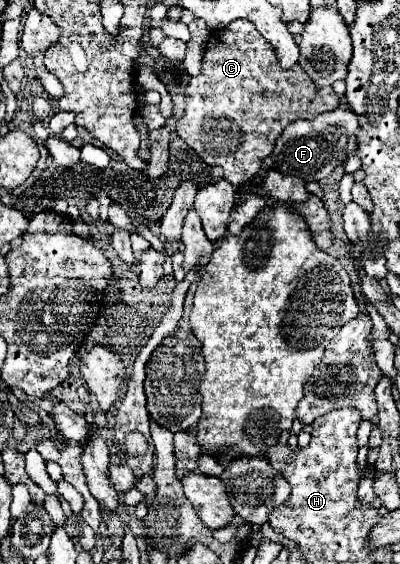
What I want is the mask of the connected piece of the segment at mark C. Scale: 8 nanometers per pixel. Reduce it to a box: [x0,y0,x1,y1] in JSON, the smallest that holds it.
[176,19,340,187]

